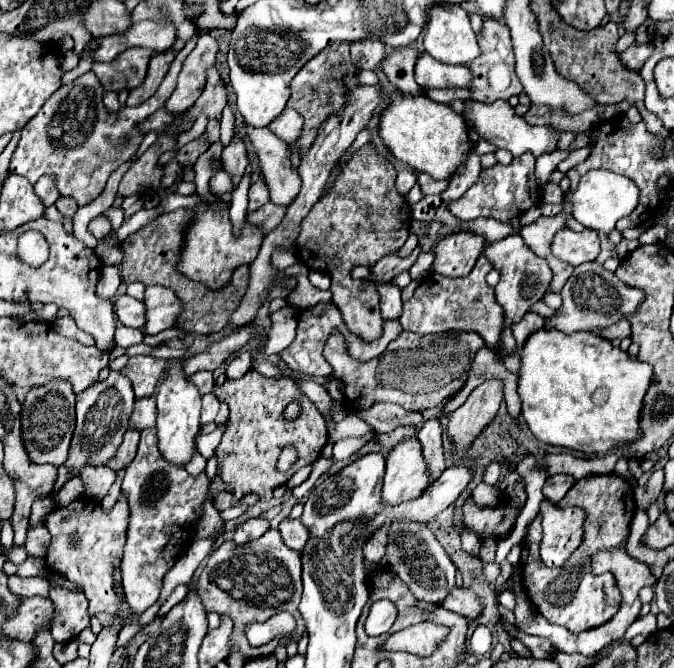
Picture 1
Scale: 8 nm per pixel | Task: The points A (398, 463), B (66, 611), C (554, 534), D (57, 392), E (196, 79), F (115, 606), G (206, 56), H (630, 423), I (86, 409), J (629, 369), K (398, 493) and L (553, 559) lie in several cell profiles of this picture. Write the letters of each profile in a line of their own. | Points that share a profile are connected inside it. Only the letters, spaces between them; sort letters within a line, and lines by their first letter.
A K
B
C L
D
E G
F
H J
I

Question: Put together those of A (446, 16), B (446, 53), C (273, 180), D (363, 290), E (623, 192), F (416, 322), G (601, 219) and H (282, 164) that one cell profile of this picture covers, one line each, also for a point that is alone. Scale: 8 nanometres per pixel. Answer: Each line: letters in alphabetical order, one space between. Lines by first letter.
A B
C H
D
E G
F

